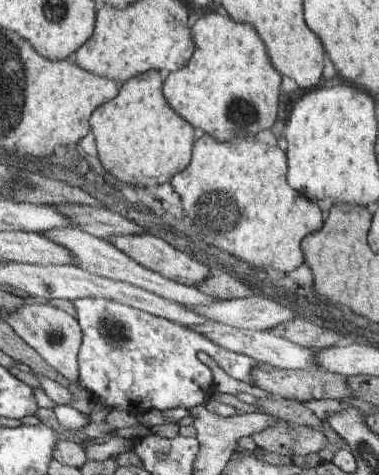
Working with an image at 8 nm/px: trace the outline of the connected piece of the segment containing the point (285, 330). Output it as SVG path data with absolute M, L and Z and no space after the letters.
M303 319L282 322L273 328L271 332L282 339L288 338L296 345L309 346L317 350L335 345L342 337L335 334L335 332L331 332L331 330L323 330L320 326L305 322Z

